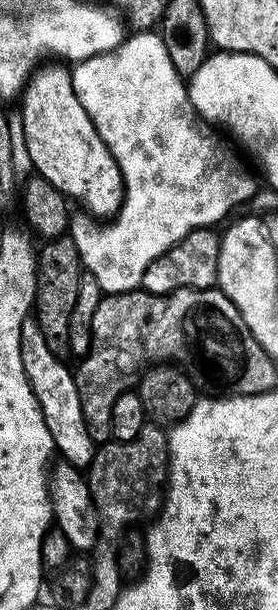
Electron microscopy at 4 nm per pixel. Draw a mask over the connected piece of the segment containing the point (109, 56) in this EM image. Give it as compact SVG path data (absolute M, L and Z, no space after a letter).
M135 32L131 35L124 37L116 50L110 50L104 54L87 58L84 62L74 63L71 70L73 92L77 92L77 100L81 100L85 112L89 112L101 140L105 140L109 152L117 160L119 171L123 177L123 203L119 213L115 215L113 220L107 220L100 224L98 221L89 220L88 215L83 212L79 212L79 215L76 213L70 219L69 236L77 244L82 269L96 277L97 284L104 295L124 294L130 290L140 289L145 276L145 268L149 268L149 264L153 264L153 260L160 258L169 247L177 245L189 232L214 227L216 225L214 222L221 221L234 206L249 201L253 196L255 198L257 194L257 191L255 192L255 182L251 179L250 172L239 163L238 156L214 134L216 131L195 113L191 98L187 94L188 83L180 78L177 68L173 68L173 60L169 60L169 52L165 52L162 37L155 32Z

